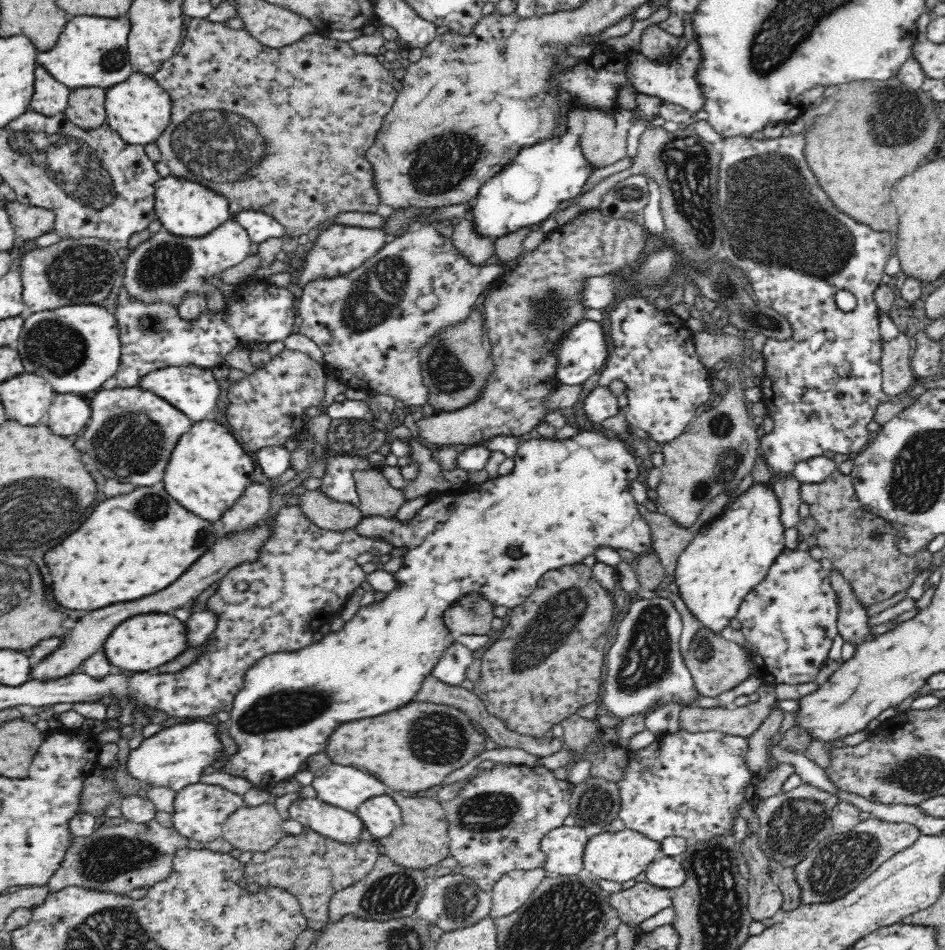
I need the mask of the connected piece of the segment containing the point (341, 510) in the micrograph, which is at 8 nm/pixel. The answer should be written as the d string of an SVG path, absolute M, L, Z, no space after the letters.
M318 489L305 490L293 500L314 525L324 530L355 529L363 516L358 506L330 500Z

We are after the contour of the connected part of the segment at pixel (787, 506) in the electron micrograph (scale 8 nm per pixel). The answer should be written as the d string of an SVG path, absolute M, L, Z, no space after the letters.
M784 478L773 485L773 493L778 496L781 520L784 529L795 528L801 517L798 511L803 503L800 495L801 483L795 478Z

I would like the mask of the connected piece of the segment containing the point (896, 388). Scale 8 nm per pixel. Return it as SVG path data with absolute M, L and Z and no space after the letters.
M901 332L894 340L884 341L880 363L881 385L885 395L895 398L917 379L911 367L909 344L908 338Z

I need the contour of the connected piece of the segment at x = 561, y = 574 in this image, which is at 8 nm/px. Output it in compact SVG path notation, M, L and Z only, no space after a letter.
M584 563L566 565L562 568L545 572L537 582L537 588L526 598L523 604L510 610L508 625L502 630L500 637L482 654L480 679L473 682L473 693L484 703L488 713L503 720L510 731L528 735L528 737L543 738L554 724L560 724L562 720L572 716L578 708L596 702L600 698L600 684L602 684L602 668L604 668L604 650L606 650L606 636L612 622L612 608L615 602L606 589L594 578L592 568Z

